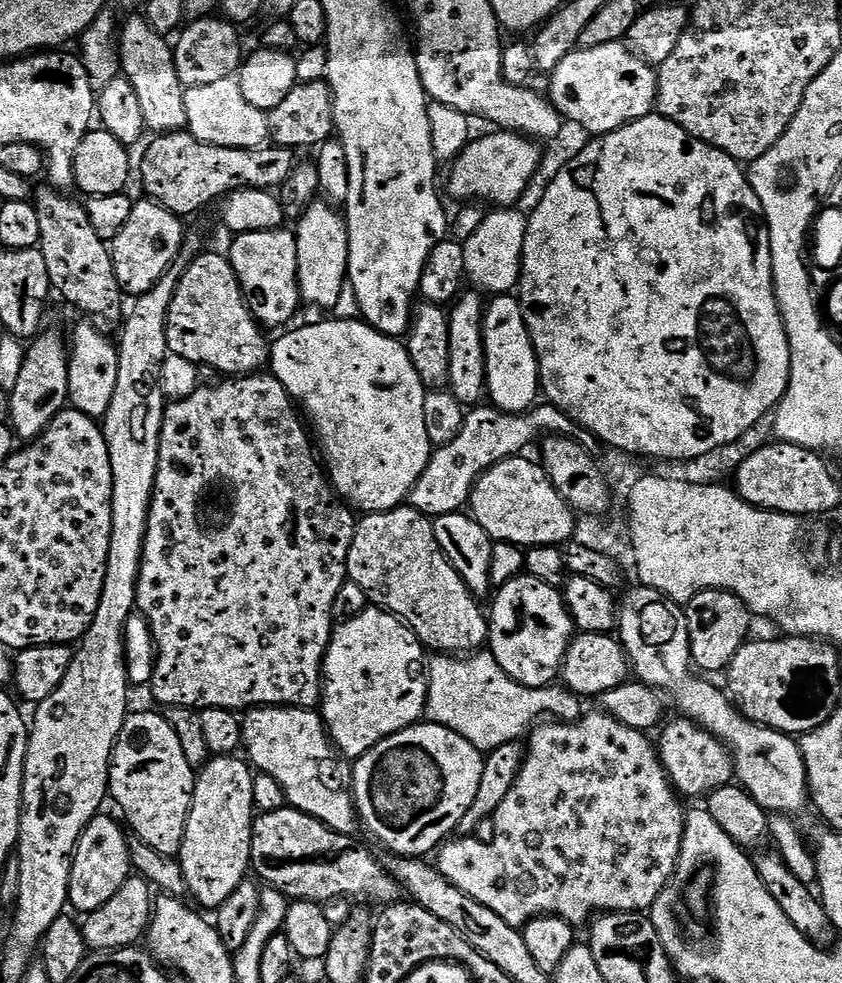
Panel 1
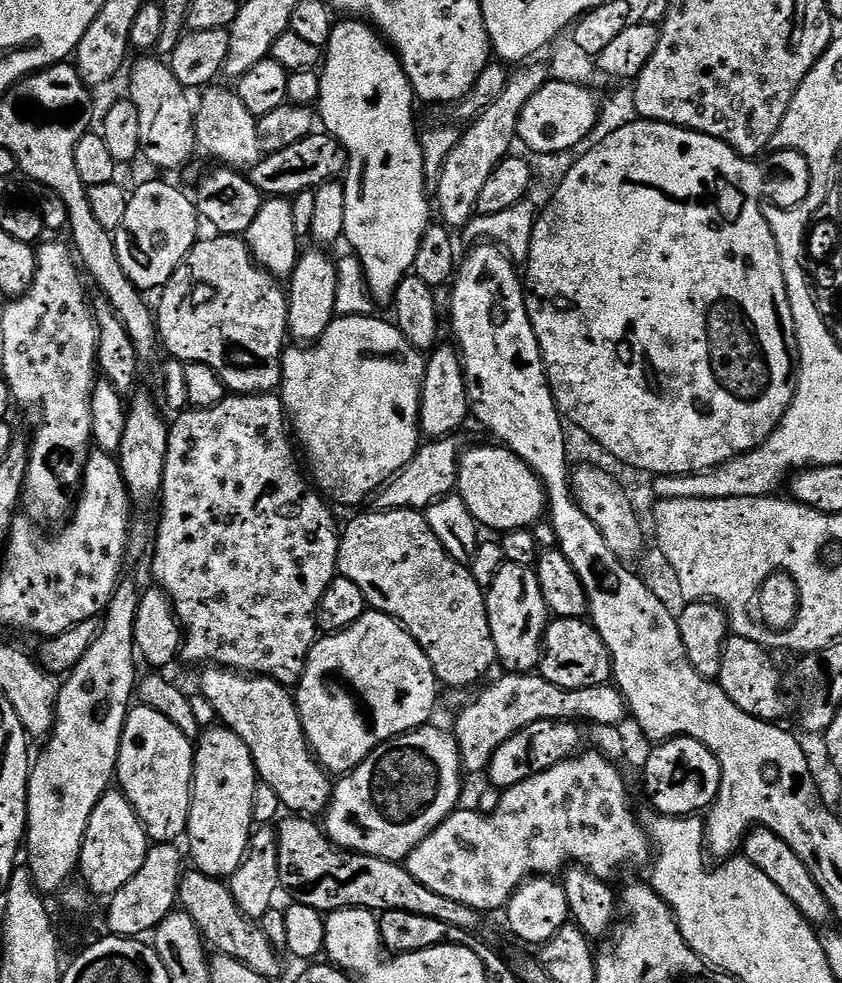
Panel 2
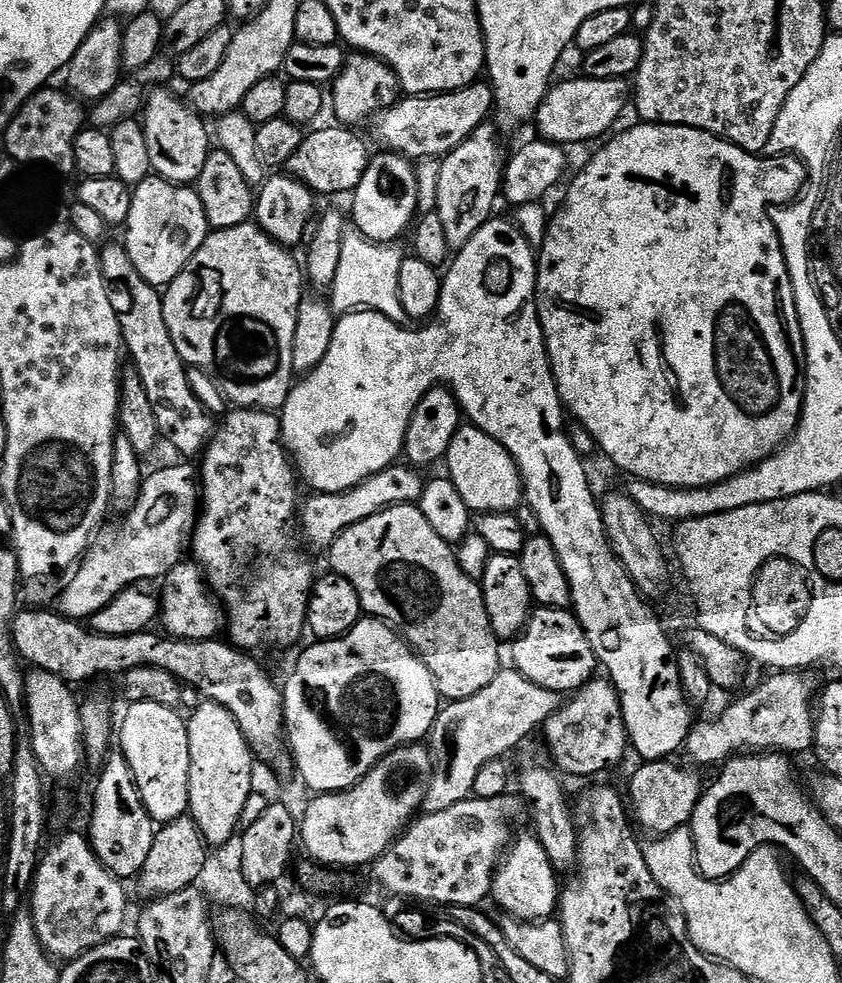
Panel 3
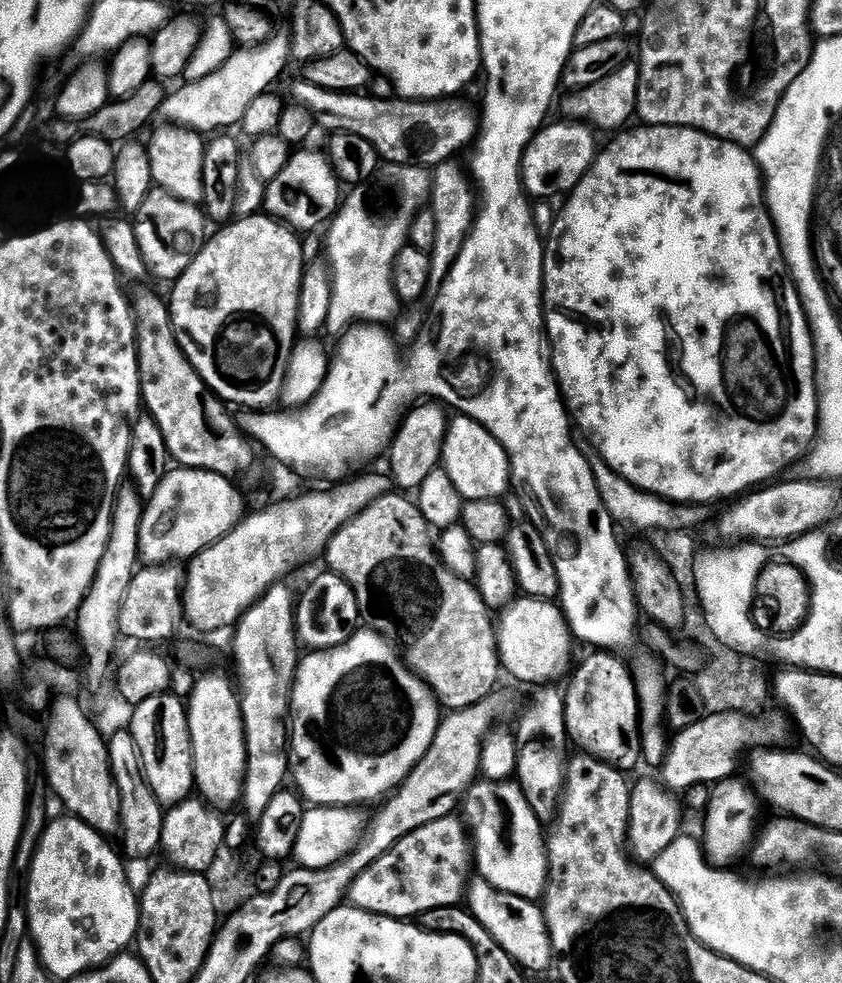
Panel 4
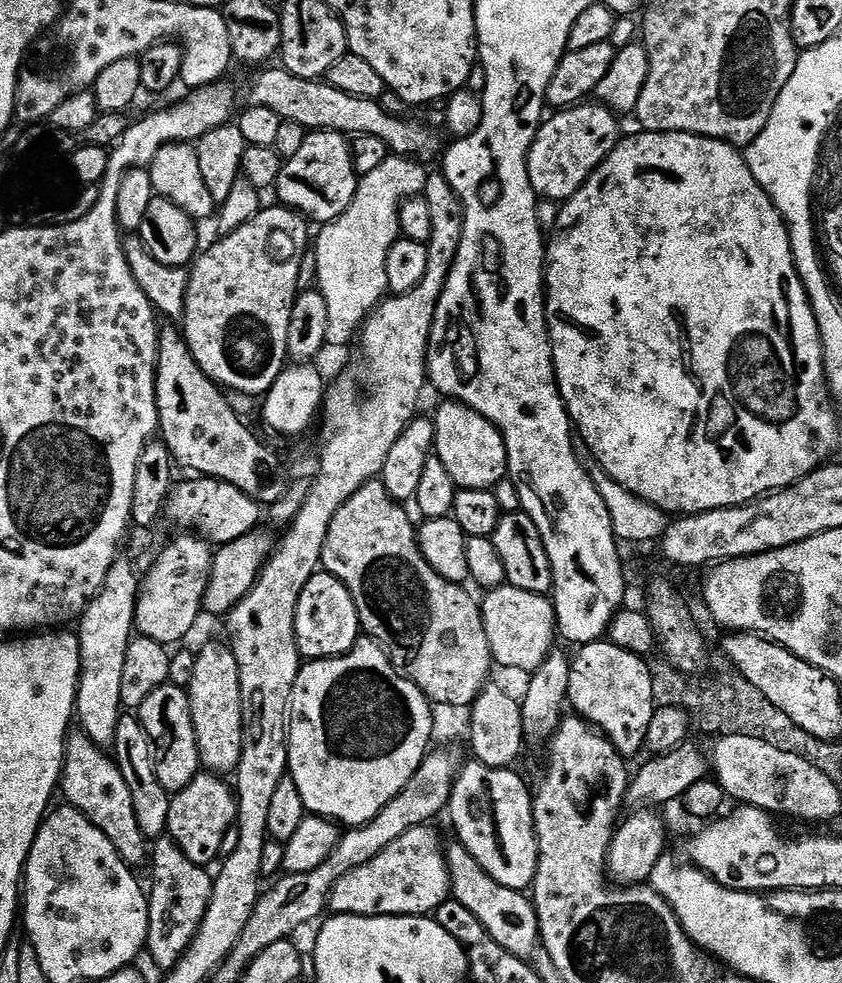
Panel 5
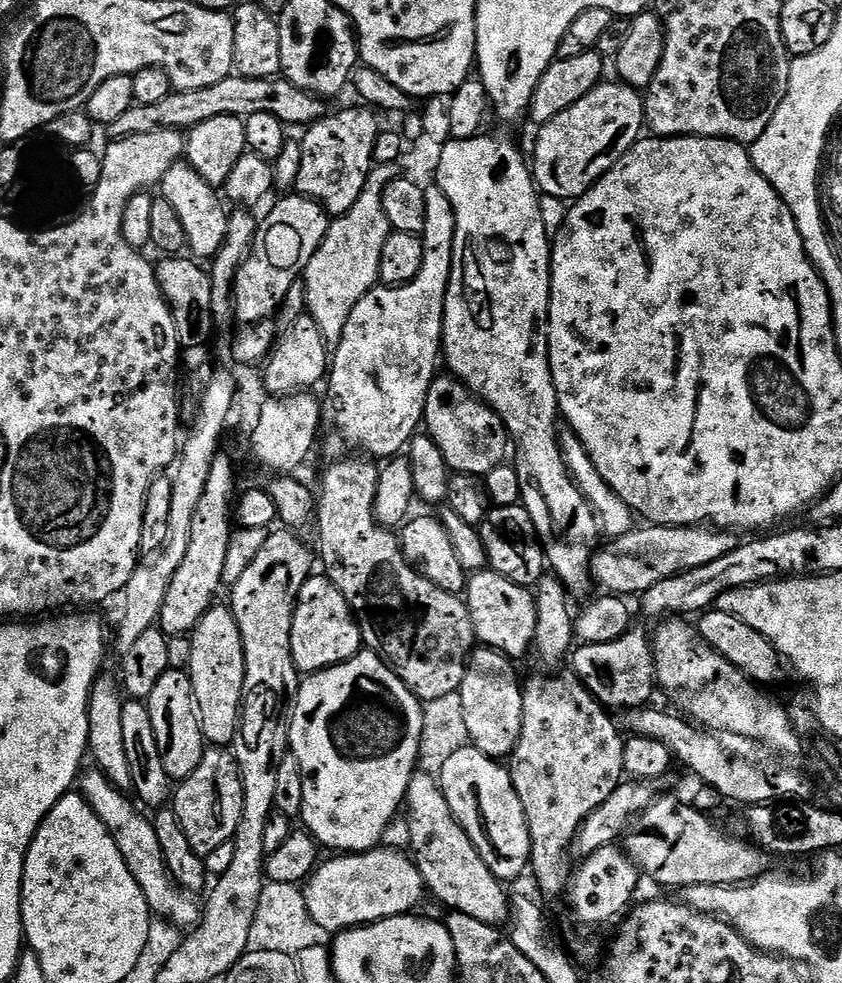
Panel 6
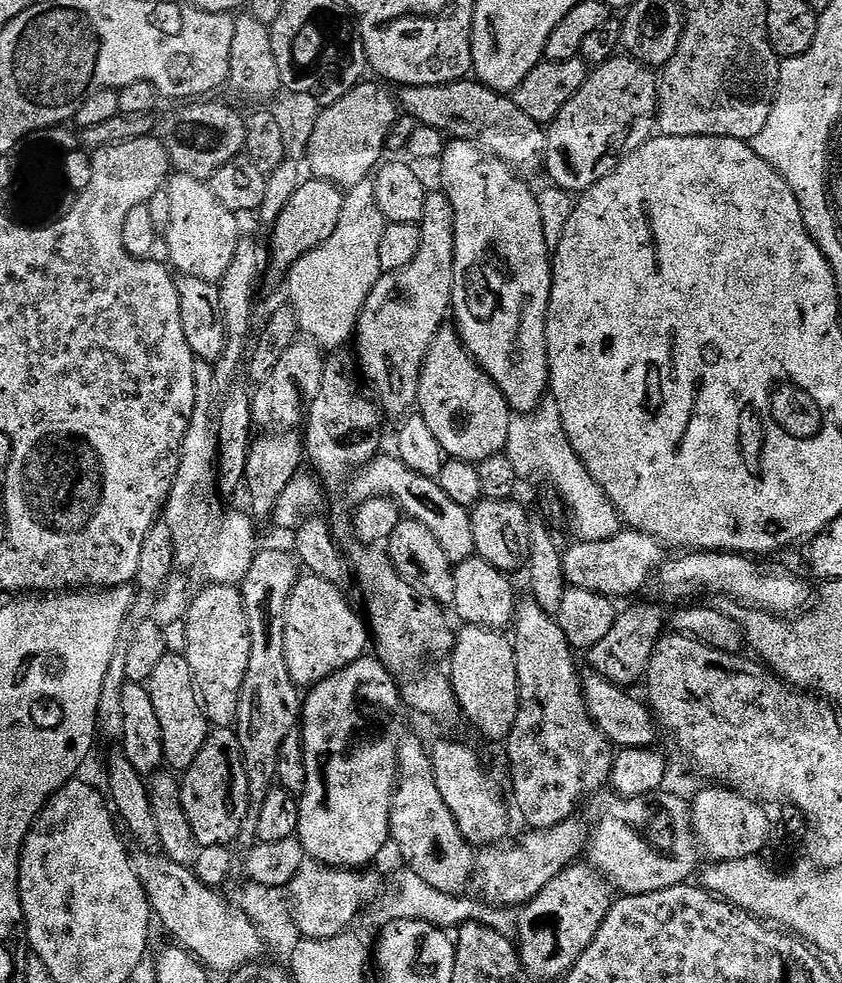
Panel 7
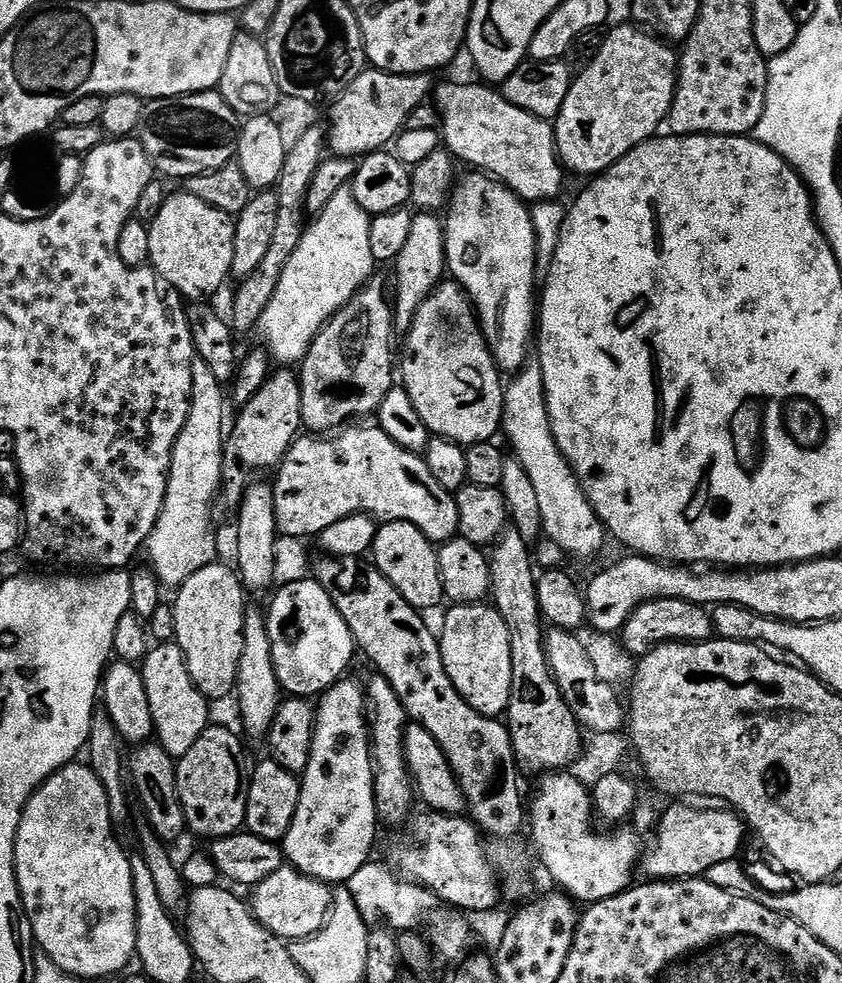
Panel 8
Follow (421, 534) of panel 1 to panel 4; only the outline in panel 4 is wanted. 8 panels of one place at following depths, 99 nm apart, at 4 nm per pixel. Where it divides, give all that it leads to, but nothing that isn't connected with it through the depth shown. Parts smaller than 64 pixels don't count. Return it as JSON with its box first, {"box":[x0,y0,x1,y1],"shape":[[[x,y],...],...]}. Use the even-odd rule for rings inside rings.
{"box":[326,494,502,710],"shape":[[[389,494],[383,496],[378,502],[374,502],[366,510],[362,510],[362,514],[358,514],[346,526],[342,526],[342,530],[338,530],[338,534],[334,534],[334,538],[329,542],[326,549],[326,557],[328,556],[327,567],[340,575],[341,578],[349,584],[350,590],[354,592],[354,598],[357,599],[361,621],[363,621],[371,631],[383,636],[385,640],[395,645],[404,663],[431,688],[437,701],[439,701],[445,709],[455,710],[458,708],[469,708],[478,702],[482,702],[485,698],[491,696],[493,692],[497,691],[499,684],[496,683],[499,682],[500,676],[502,677],[500,649],[498,647],[498,628],[494,620],[492,624],[493,613],[486,606],[484,599],[480,597],[480,590],[476,587],[475,583],[470,580],[458,578],[458,574],[454,574],[440,561],[440,553],[437,545],[434,543],[434,536],[431,536],[433,533],[430,531],[430,525],[426,522],[426,518],[420,513],[419,503],[412,501],[411,504],[404,496],[407,495]]]}

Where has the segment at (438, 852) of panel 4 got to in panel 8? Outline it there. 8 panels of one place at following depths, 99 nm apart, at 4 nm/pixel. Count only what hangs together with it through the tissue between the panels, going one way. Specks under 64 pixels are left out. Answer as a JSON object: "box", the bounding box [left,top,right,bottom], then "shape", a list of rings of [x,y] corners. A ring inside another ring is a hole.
{"box":[250,866,333,942],"shape":[[[285,866],[251,889],[250,907],[252,915],[263,928],[273,932],[280,940],[295,942],[310,938],[318,930],[322,930],[322,926],[328,921],[328,912],[332,909],[332,893],[333,889],[321,880],[316,880],[312,876],[304,876],[297,868]]]}

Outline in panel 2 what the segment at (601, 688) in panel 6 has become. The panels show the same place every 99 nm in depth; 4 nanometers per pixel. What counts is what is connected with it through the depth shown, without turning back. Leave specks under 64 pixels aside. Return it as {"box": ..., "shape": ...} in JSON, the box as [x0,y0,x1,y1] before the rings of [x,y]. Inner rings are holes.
{"box":[486,720,586,790],"shape":[[[539,720],[514,734],[494,752],[494,758],[486,769],[487,783],[491,787],[507,790],[518,786],[518,782],[526,782],[534,774],[542,774],[542,770],[550,770],[563,760],[577,755],[586,748],[586,732],[579,723],[557,722],[555,720]]]}

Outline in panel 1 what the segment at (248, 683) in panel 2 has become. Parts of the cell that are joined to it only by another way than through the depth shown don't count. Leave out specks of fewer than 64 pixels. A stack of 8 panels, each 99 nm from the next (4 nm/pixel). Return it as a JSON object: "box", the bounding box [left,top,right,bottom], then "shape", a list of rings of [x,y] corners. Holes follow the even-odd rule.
{"box":[242,706,358,836],"shape":[[[287,706],[254,708],[243,717],[242,727],[242,744],[245,749],[248,747],[247,759],[251,767],[283,786],[284,799],[291,807],[318,818],[344,836],[357,835],[358,813],[352,794],[353,765],[333,744],[319,711]]]}

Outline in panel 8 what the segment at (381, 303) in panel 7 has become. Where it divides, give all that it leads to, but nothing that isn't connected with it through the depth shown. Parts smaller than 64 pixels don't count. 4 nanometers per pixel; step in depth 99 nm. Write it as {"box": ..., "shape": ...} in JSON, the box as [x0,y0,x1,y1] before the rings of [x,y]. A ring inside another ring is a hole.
{"box":[394,212,448,329],"shape":[[[424,212],[413,215],[410,226],[410,238],[402,254],[394,262],[396,268],[396,296],[394,292],[394,324],[397,329],[411,329],[416,322],[420,308],[427,302],[436,287],[442,283],[448,267],[448,255],[444,249],[445,221],[430,213]]]}

